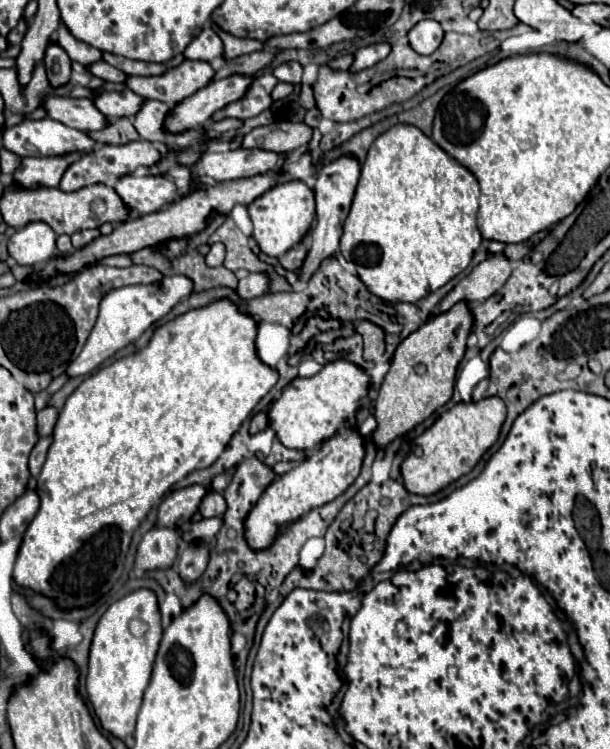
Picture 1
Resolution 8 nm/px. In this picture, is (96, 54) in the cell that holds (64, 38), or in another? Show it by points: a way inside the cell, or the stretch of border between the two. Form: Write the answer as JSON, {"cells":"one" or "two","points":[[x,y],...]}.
{"cells":"one","points":[[77,54]]}

